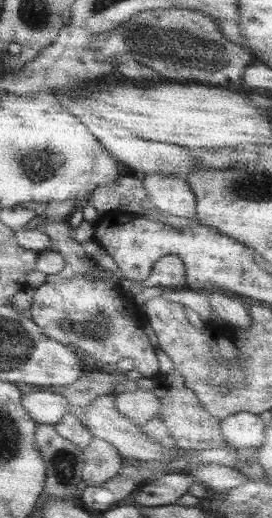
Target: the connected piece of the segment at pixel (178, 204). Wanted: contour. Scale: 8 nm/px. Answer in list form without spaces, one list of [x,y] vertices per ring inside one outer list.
[[[153,173],[141,178],[153,210],[175,217],[193,218],[196,215],[196,197],[185,177]]]

